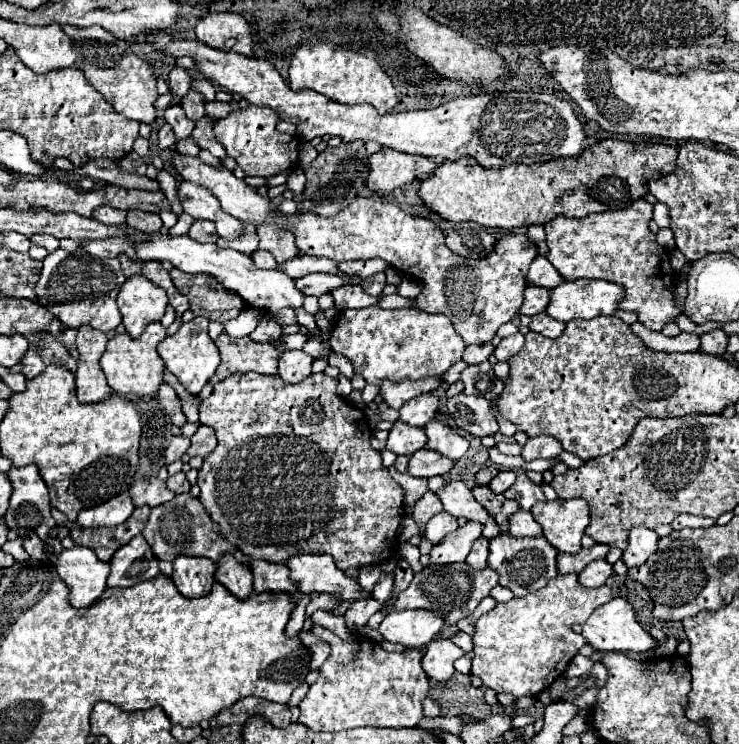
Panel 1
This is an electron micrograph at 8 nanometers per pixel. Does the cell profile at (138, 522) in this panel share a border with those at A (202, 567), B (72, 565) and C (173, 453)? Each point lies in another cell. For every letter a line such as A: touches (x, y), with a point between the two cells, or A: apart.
A: apart
B: touches (98, 557)
C: apart

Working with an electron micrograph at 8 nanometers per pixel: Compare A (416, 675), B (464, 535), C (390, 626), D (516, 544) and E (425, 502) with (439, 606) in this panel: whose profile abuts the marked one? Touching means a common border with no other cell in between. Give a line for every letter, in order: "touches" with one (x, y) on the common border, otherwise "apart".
A: apart
B: touches (447, 563)
C: touches (422, 609)
D: touches (496, 572)
E: apart

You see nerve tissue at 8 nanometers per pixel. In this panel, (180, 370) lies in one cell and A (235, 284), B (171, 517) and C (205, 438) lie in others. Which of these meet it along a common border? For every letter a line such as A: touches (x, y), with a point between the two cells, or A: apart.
A: apart
B: apart
C: apart

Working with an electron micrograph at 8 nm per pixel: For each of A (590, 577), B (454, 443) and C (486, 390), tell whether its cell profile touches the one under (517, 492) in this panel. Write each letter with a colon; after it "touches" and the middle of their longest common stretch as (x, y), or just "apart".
A: apart
B: apart
C: apart

